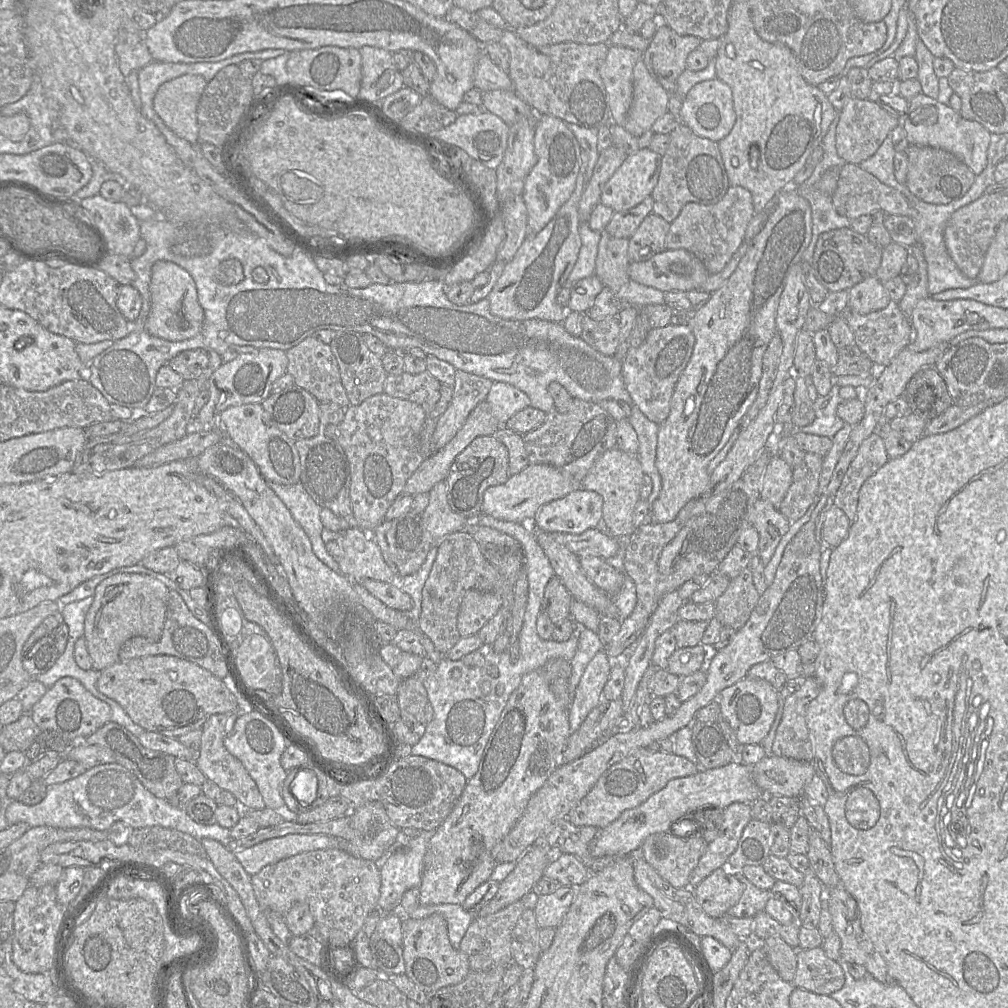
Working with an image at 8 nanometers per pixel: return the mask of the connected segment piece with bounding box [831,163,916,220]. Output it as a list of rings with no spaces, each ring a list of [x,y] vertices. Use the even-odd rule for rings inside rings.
[[[844,163],[839,169],[837,187],[831,196],[836,212],[849,220],[874,211],[884,211],[887,215],[908,216],[916,215],[908,200],[898,190],[881,183],[876,177],[860,168],[857,164]]]

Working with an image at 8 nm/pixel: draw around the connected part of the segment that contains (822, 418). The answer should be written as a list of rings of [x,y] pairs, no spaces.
[[[833,384],[830,392],[819,396],[813,402],[815,412],[814,421],[807,426],[795,430],[819,436],[833,438],[834,435],[846,424],[837,415],[838,405],[842,399],[839,395],[840,386]]]

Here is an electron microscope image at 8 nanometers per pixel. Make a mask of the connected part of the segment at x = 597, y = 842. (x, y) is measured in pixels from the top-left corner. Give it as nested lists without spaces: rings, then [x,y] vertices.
[[[736,759],[723,767],[699,770],[695,775],[670,780],[663,789],[651,795],[645,802],[624,811],[611,824],[598,829],[589,844],[591,856],[627,857],[640,848],[650,835],[670,832],[673,822],[686,814],[694,814],[705,808],[724,809],[735,802],[752,804],[765,796],[752,779],[752,766]]]

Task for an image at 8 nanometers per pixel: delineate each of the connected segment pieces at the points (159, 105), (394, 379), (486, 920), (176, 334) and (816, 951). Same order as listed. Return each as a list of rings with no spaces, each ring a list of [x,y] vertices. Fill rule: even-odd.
[[[185,74],[161,84],[153,99],[154,110],[166,126],[192,145],[199,145],[197,107],[206,85],[202,76]]]
[[[426,370],[418,374],[404,371],[400,375],[387,375],[384,393],[420,405],[429,416],[440,399],[441,385],[439,380]]]
[[[519,900],[494,914],[474,917],[460,943],[460,950],[468,956],[471,970],[488,971],[497,966],[507,966],[513,962],[512,932],[524,910],[524,904]]]
[[[158,261],[151,270],[150,311],[144,330],[155,337],[178,342],[196,336],[202,327],[204,311],[198,302],[195,283],[190,274],[170,261]]]
[[[822,947],[796,950],[797,967],[792,982],[795,988],[831,995],[844,986],[845,976],[840,963],[829,958]]]

